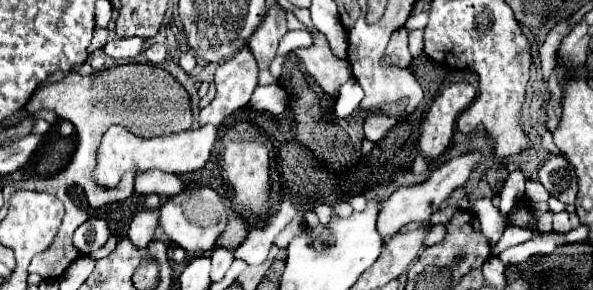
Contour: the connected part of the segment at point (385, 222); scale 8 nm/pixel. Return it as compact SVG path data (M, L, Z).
M469 151L467 155L463 157L455 157L451 159L449 163L445 163L443 167L431 171L431 175L427 177L425 183L421 185L413 185L413 187L399 187L389 199L385 199L381 203L381 211L379 211L379 217L377 217L377 231L381 233L381 239L383 243L389 241L395 233L399 233L401 227L409 225L409 223L425 223L429 221L429 217L439 209L439 205L451 195L453 189L461 187L469 173L475 169L475 165L485 157L485 153L481 151Z

